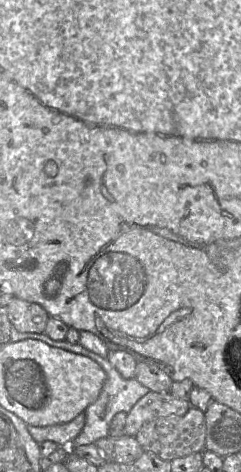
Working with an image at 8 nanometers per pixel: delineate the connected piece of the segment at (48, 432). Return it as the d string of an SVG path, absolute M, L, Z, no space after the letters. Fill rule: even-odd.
M82 413L68 423L46 427L29 426L28 431L38 444L51 441L60 447L73 448L73 442L81 433L85 422L86 417Z

